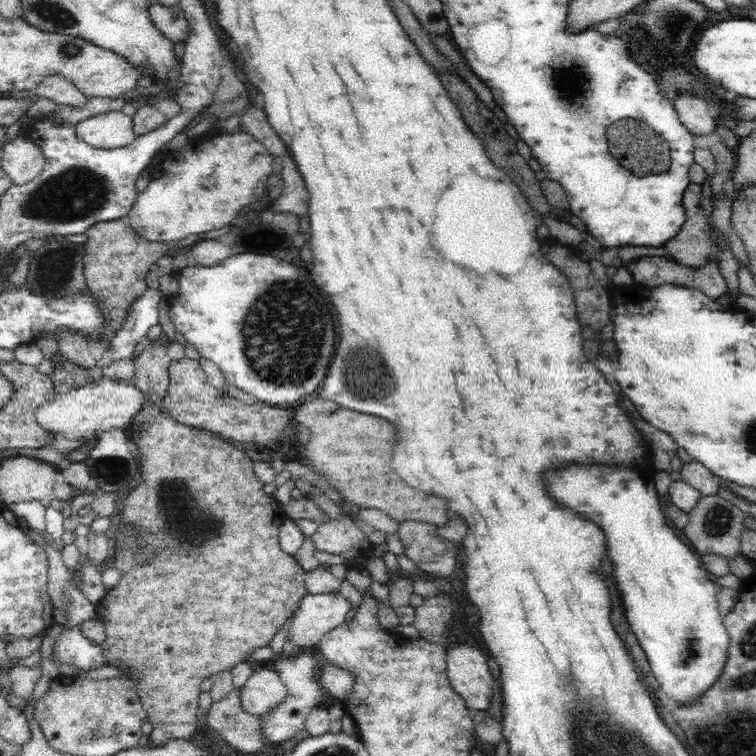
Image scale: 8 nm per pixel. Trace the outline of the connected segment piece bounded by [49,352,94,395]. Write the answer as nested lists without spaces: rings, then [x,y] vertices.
[[[60,352],[58,358],[52,362],[54,362],[54,371],[49,376],[55,384],[57,395],[64,395],[70,390],[87,386],[94,381],[94,378],[90,376],[90,369],[84,369],[78,364],[73,364]]]

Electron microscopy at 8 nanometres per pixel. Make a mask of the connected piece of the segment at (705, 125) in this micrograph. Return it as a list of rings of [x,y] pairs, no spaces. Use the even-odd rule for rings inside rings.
[[[678,94],[674,98],[673,105],[682,124],[694,136],[702,136],[716,129],[716,120],[701,96]]]

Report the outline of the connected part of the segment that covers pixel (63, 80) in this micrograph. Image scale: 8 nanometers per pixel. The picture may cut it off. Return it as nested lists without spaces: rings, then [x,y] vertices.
[[[48,75],[44,77],[33,89],[36,97],[50,98],[57,105],[82,106],[87,98],[70,79],[62,75]]]

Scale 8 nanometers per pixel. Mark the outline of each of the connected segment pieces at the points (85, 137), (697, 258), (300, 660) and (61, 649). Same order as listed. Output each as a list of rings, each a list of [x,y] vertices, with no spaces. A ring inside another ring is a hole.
[[[108,111],[77,122],[76,136],[96,148],[122,148],[128,146],[136,138],[132,122],[133,117],[122,111]]]
[[[690,182],[683,192],[686,220],[672,241],[662,246],[668,250],[670,258],[687,267],[704,266],[710,262],[710,256],[718,260],[720,254],[720,246],[712,238],[712,226],[708,224],[706,212],[702,210],[700,202],[700,185]]]
[[[304,649],[298,656],[290,655],[288,658],[275,661],[273,666],[272,671],[276,671],[282,678],[282,684],[286,685],[286,700],[278,704],[274,712],[260,718],[260,731],[274,744],[274,742],[284,742],[292,738],[298,730],[305,728],[307,714],[311,710],[321,708],[325,702],[325,696],[329,694],[317,680],[317,674],[322,665],[315,653]]]
[[[78,625],[70,630],[62,630],[52,647],[52,653],[58,666],[68,664],[89,671],[105,664],[101,645],[88,639],[78,630]]]

